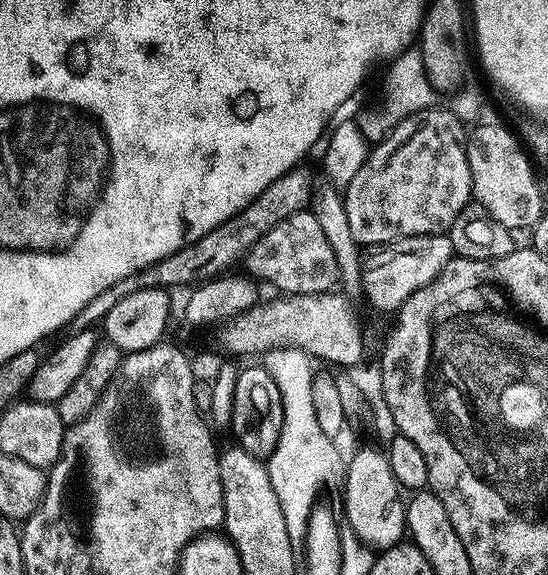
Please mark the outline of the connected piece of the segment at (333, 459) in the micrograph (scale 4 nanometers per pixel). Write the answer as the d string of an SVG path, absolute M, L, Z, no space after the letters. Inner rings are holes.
M272 348L261 357L260 364L268 370L268 374L272 374L272 382L276 382L284 406L280 438L276 442L274 453L265 461L265 466L270 471L272 490L276 490L276 498L280 498L280 510L284 510L284 526L288 526L288 538L291 542L302 542L305 541L310 518L315 511L314 499L322 488L322 480L318 476L330 476L333 472L341 473L344 468L344 456L342 460L337 446L334 445L337 443L331 436L324 434L324 430L320 430L320 425L316 423L316 410L312 407L312 382L316 369L313 368L315 365L311 357L298 348Z

